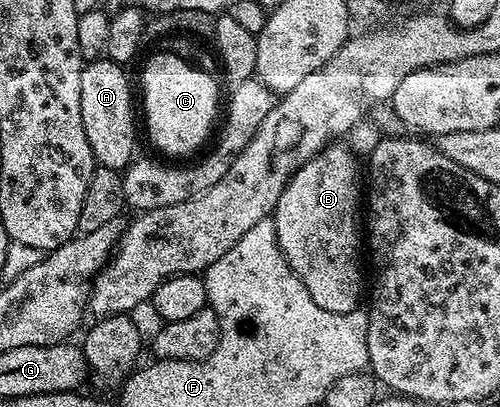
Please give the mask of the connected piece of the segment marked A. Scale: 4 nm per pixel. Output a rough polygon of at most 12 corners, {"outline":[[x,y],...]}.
{"outline":[[89,60],[82,126],[102,168],[123,170],[136,152],[125,65]]}

